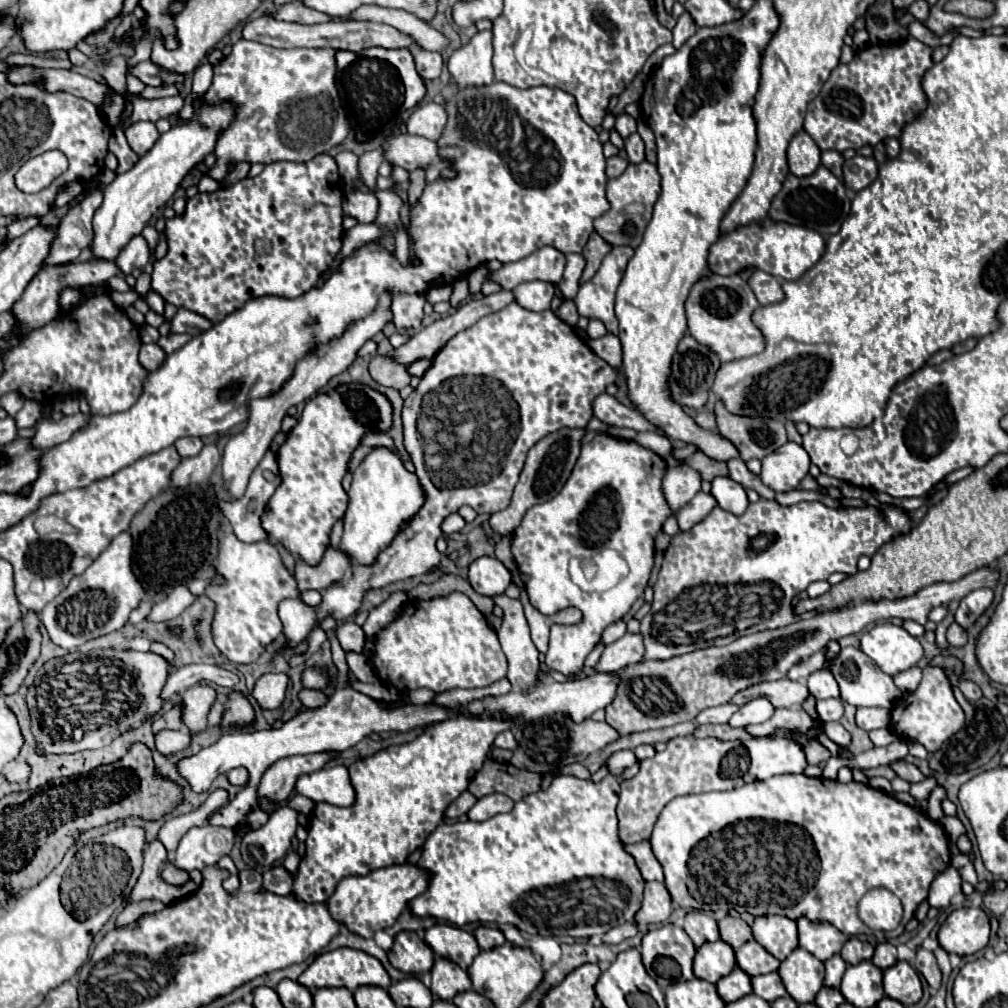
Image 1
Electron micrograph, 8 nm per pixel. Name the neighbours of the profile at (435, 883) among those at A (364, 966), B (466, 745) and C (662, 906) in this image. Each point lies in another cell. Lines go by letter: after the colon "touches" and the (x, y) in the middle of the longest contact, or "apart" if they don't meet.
A: apart
B: touches (430, 833)
C: touches (640, 903)

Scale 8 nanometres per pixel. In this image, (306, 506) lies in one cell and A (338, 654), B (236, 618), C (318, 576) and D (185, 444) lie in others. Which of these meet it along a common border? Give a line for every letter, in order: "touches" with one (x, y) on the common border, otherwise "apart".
A: apart
B: touches (270, 543)
C: touches (313, 565)
D: apart

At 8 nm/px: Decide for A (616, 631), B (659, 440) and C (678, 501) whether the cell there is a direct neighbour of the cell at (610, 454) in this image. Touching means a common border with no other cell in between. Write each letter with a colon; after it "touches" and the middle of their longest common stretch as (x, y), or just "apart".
A: touches (609, 625)
B: touches (647, 448)
C: touches (663, 493)

